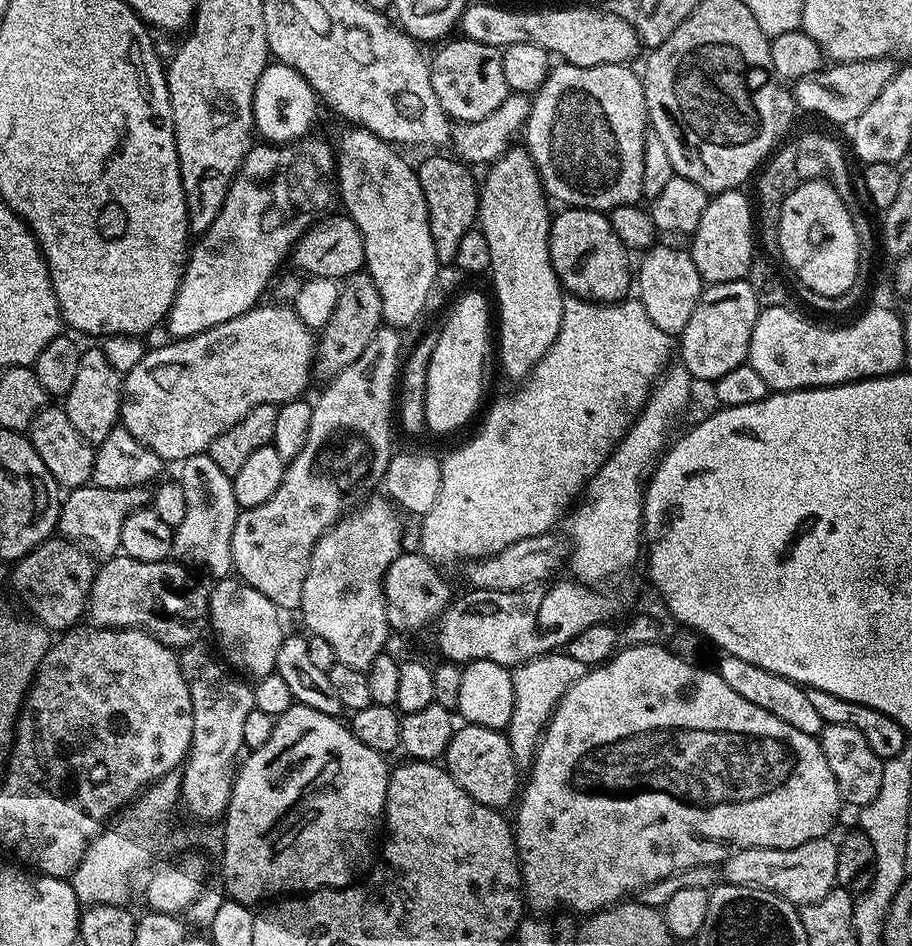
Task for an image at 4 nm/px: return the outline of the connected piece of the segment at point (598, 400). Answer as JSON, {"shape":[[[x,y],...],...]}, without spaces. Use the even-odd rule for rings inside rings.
{"shape":[[[569,295],[564,302],[558,338],[554,338],[550,350],[532,367],[531,374],[524,377],[517,387],[521,388],[494,401],[488,413],[486,408],[480,429],[440,460],[442,486],[438,499],[429,512],[423,513],[424,521],[420,524],[418,548],[422,555],[437,566],[455,560],[481,560],[483,556],[506,550],[506,546],[522,538],[553,531],[556,519],[569,511],[588,479],[628,433],[629,426],[644,409],[652,385],[669,367],[671,356],[674,356],[673,337],[650,322],[650,314],[646,314],[646,306],[642,306],[640,299],[601,304]]]}

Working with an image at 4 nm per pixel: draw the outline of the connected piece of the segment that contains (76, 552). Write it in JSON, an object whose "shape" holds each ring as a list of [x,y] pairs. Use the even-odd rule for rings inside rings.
{"shape":[[[49,538],[11,565],[12,592],[39,627],[63,634],[81,623],[97,567],[97,561],[71,540]]]}

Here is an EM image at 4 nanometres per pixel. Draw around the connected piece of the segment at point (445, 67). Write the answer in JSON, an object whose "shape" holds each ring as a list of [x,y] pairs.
{"shape":[[[463,38],[449,39],[437,48],[440,49],[436,57],[433,55],[430,60],[430,82],[449,120],[465,124],[478,122],[478,118],[486,118],[486,114],[494,114],[510,94],[506,73],[502,71],[501,49]]]}

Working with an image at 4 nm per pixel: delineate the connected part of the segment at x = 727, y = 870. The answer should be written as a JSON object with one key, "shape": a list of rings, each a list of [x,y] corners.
{"shape":[[[811,840],[793,848],[739,848],[723,861],[723,879],[734,886],[770,890],[797,906],[818,902],[837,887],[837,845],[830,841]]]}

